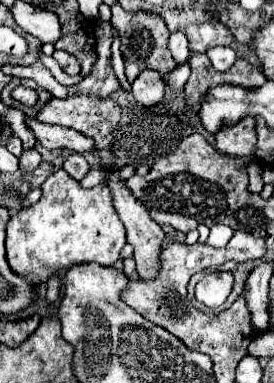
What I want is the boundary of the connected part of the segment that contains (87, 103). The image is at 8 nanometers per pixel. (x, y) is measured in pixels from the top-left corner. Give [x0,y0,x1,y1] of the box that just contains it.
[37,95,121,165]

